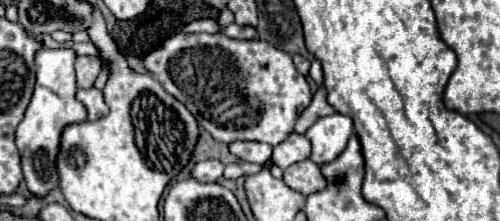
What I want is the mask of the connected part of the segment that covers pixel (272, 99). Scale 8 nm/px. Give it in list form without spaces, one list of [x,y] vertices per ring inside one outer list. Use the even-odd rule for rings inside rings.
[[[176,33],[162,47],[142,59],[144,67],[196,117],[216,141],[282,143],[296,125],[300,111],[310,103],[310,87],[292,63],[292,57],[260,39],[236,41],[224,33]]]

